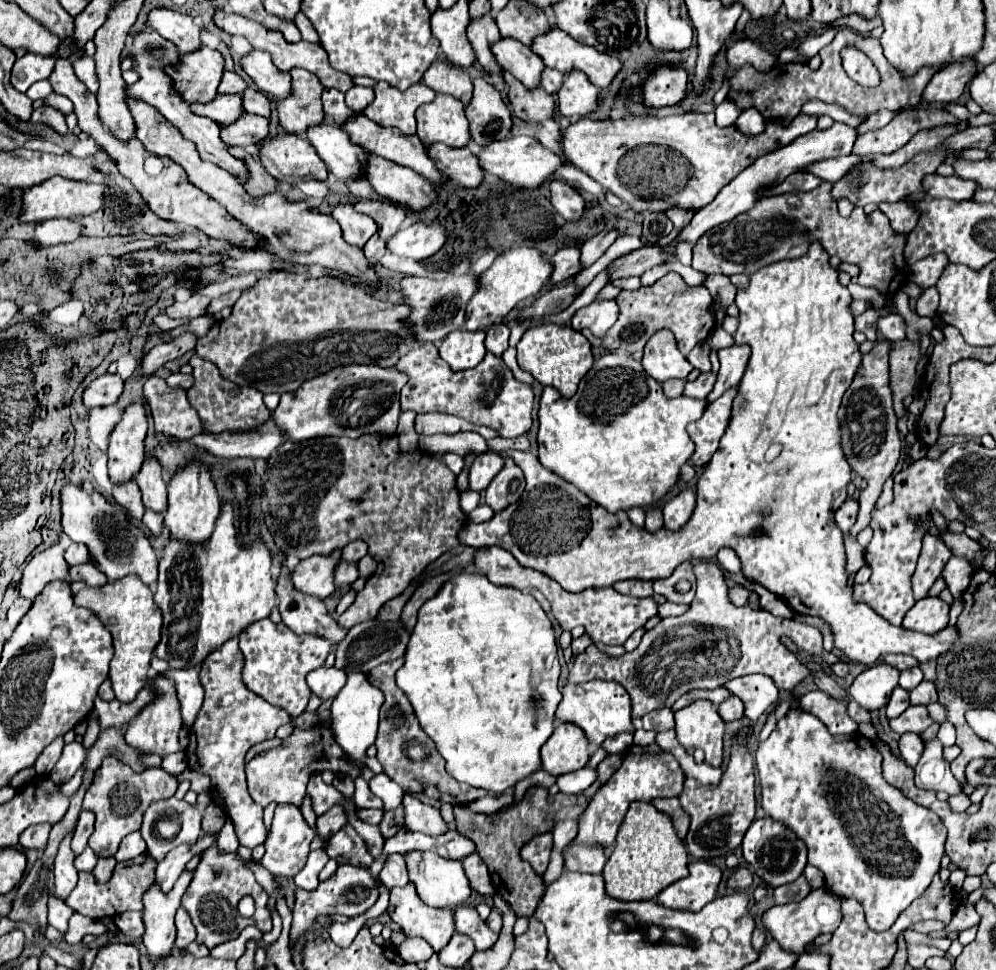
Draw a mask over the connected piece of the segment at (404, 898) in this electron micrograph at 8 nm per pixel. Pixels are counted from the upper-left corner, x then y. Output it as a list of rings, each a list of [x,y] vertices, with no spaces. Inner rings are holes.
[[[408,882],[404,888],[392,888],[390,890],[390,906],[388,906],[388,914],[390,918],[404,930],[406,938],[424,938],[434,952],[440,952],[450,936],[454,934],[454,916],[452,910],[446,908],[430,908],[426,906],[418,894],[416,894],[416,886],[412,882]]]

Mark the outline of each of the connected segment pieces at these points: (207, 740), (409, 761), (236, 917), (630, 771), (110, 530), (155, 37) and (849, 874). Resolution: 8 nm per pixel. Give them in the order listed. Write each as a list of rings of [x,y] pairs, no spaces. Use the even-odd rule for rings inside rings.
[[[236,638],[234,642],[226,642],[222,650],[216,650],[202,662],[200,682],[206,690],[206,696],[200,714],[188,732],[190,744],[186,748],[186,758],[190,770],[210,776],[210,794],[222,796],[222,806],[234,822],[240,844],[254,848],[264,842],[266,826],[262,820],[262,806],[256,804],[246,790],[244,756],[256,742],[274,738],[276,730],[286,724],[290,716],[286,710],[270,706],[264,698],[248,690],[242,680],[242,668],[244,654],[240,652]]]
[[[402,658],[380,664],[368,672],[370,684],[380,688],[386,698],[382,704],[382,710],[380,710],[380,728],[378,728],[378,738],[376,738],[376,748],[378,748],[376,758],[382,764],[384,774],[388,774],[406,792],[422,794],[426,798],[434,798],[434,800],[448,802],[448,804],[466,804],[466,802],[472,802],[476,798],[490,794],[490,792],[478,790],[478,788],[464,788],[454,778],[450,778],[450,774],[446,772],[446,760],[436,750],[434,742],[430,742],[430,738],[426,738],[426,734],[422,734],[422,730],[418,726],[418,718],[414,718],[408,698],[398,690],[396,682],[394,682],[394,674],[400,666],[402,666]]]
[[[216,846],[208,848],[202,854],[202,860],[194,872],[194,878],[182,896],[182,906],[188,910],[198,934],[196,942],[204,944],[210,950],[222,942],[238,938],[246,926],[256,926],[262,932],[270,932],[272,918],[270,918],[270,912],[266,910],[266,902],[268,902],[268,896],[254,880],[254,874],[240,860],[236,860],[236,854],[218,854]],[[246,894],[254,896],[256,900],[256,912],[252,918],[242,918],[236,910],[238,900]]]
[[[634,744],[626,752],[622,766],[594,794],[588,810],[578,820],[576,838],[564,848],[564,852],[570,850],[572,846],[600,846],[600,848],[608,850],[616,838],[618,826],[620,826],[630,802],[634,802],[634,800],[650,802],[656,796],[662,796],[662,798],[678,796],[682,790],[682,782],[684,782],[684,772],[682,772],[678,760],[670,752],[664,752],[658,744],[652,744],[650,748],[642,748],[642,746]]]
[[[66,484],[62,488],[62,526],[72,542],[84,542],[90,550],[92,564],[108,576],[110,582],[124,576],[136,574],[146,586],[152,586],[158,578],[158,558],[144,536],[144,532],[134,526],[118,504],[106,502],[98,492],[86,494],[76,484]]]
[[[142,30],[142,32],[136,32],[134,34],[134,72],[140,74],[138,82],[128,86],[130,90],[126,90],[126,94],[130,94],[130,98],[136,98],[136,100],[142,100],[150,106],[154,106],[168,122],[172,122],[182,134],[186,140],[194,142],[196,144],[196,150],[200,154],[202,160],[208,160],[220,168],[224,168],[226,172],[230,172],[240,184],[248,182],[250,178],[250,172],[246,168],[246,162],[240,160],[240,158],[234,158],[230,154],[230,144],[226,144],[222,138],[220,138],[220,130],[222,130],[222,124],[210,120],[210,118],[202,118],[202,116],[196,116],[192,110],[190,110],[190,104],[186,104],[186,100],[174,90],[174,80],[164,72],[164,68],[168,64],[178,64],[180,62],[180,52],[178,48],[162,38],[160,34],[156,34],[154,30]]]
[[[794,708],[784,718],[778,720],[778,724],[772,730],[770,738],[758,746],[754,760],[756,760],[756,770],[758,770],[758,778],[760,778],[760,788],[762,788],[762,810],[772,820],[782,822],[786,828],[794,830],[794,834],[798,838],[804,840],[804,844],[808,848],[808,864],[816,866],[824,874],[824,888],[830,894],[834,894],[838,898],[854,898],[854,900],[858,900],[864,906],[866,922],[868,922],[870,930],[874,930],[874,932],[888,930],[896,922],[898,914],[902,910],[906,910],[912,904],[914,898],[920,898],[924,894],[924,890],[930,886],[932,878],[940,870],[940,860],[944,856],[944,842],[946,842],[946,828],[942,826],[942,820],[934,812],[930,812],[924,806],[918,806],[916,802],[912,802],[910,798],[906,798],[896,786],[888,784],[882,778],[882,768],[880,768],[882,766],[882,756],[872,746],[872,742],[868,738],[864,738],[858,732],[848,734],[848,736],[834,736],[834,734],[828,732],[828,728],[816,716],[804,712],[802,708]]]

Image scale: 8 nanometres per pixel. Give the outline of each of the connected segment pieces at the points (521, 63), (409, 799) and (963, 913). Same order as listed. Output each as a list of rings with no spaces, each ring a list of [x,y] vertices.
[[[502,38],[498,44],[492,46],[492,52],[496,60],[502,64],[502,68],[510,72],[514,78],[518,78],[528,90],[540,88],[542,70],[546,66],[542,58],[534,54],[528,46],[522,46],[512,38]]]
[[[404,794],[402,806],[404,806],[404,828],[428,836],[438,836],[448,832],[448,824],[440,816],[438,808],[428,806],[410,794]]]
[[[974,904],[960,906],[955,912],[952,921],[943,930],[931,933],[933,938],[944,938],[951,931],[961,932],[977,925],[980,921],[979,914],[975,911]]]

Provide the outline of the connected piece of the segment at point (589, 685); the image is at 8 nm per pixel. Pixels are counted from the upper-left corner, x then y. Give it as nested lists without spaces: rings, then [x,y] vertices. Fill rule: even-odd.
[[[590,680],[584,684],[566,684],[562,690],[562,702],[558,704],[556,718],[560,722],[574,722],[584,732],[590,744],[600,746],[602,740],[630,732],[634,734],[634,722],[632,722],[632,702],[626,690],[616,682],[606,680]]]

